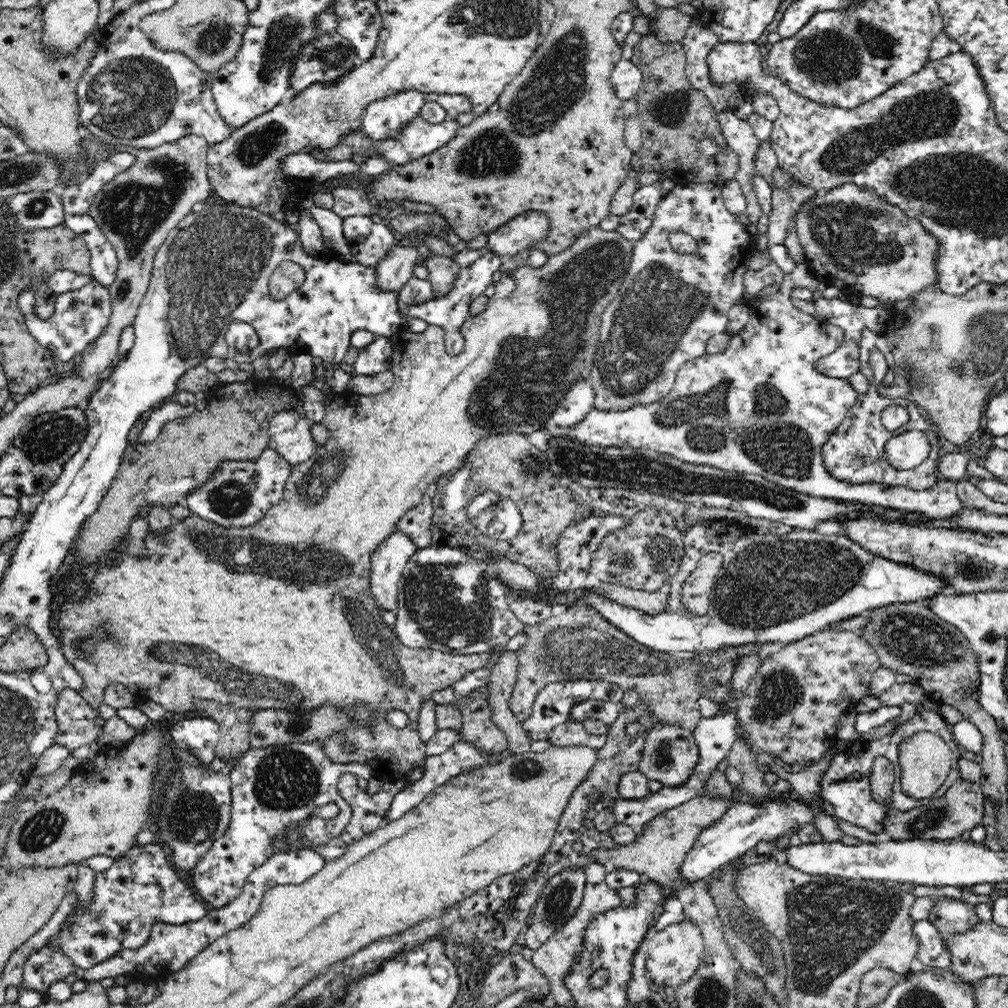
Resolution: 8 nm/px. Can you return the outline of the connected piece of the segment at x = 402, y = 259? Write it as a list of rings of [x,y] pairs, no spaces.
[[[402,242],[395,244],[387,255],[374,266],[376,269],[376,286],[381,292],[399,291],[413,277],[414,266],[418,264],[420,254],[416,247]]]

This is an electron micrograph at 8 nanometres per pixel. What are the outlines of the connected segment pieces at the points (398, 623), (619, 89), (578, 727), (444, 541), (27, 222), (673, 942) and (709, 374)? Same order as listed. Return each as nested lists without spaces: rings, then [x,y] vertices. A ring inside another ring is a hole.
[[[404,602],[398,604],[396,614],[397,618],[392,629],[404,646],[420,649],[431,648],[446,653],[446,648],[444,648],[442,644],[438,644],[438,642],[434,642],[434,640],[430,640],[430,638],[426,638],[426,636],[422,634],[420,626],[412,620],[410,610],[404,606]]]
[[[621,59],[611,72],[614,93],[620,100],[635,99],[643,82],[643,72],[632,61]]]
[[[566,721],[550,731],[548,741],[561,747],[586,745],[598,750],[606,744],[606,737],[588,733],[584,729],[583,721]]]
[[[508,432],[482,438],[466,456],[462,468],[440,476],[440,491],[431,499],[434,502],[431,524],[434,545],[455,545],[481,559],[486,556],[487,562],[491,561],[491,555],[508,558],[526,565],[542,580],[555,578],[559,574],[556,544],[566,527],[575,522],[576,503],[569,490],[563,490],[558,484],[559,477],[549,471],[551,466],[545,452],[532,446],[527,435]],[[486,490],[512,499],[520,511],[522,522],[513,538],[498,540],[486,536],[467,520],[466,506],[474,496]]]
[[[59,190],[21,192],[7,202],[22,231],[52,228],[65,222]]]
[[[687,917],[682,922],[670,924],[650,936],[646,944],[645,972],[657,985],[675,986],[687,980],[702,964],[704,939],[700,929]]]
[[[806,262],[796,264],[794,270],[789,274],[785,275],[782,280],[782,285],[778,293],[774,296],[756,296],[749,295],[743,302],[747,307],[747,311],[750,312],[749,322],[744,326],[744,329],[738,334],[732,336],[730,344],[726,346],[726,349],[722,353],[715,353],[710,355],[705,353],[703,356],[694,358],[694,360],[686,362],[678,372],[675,384],[666,396],[663,396],[659,402],[654,402],[652,404],[646,405],[636,405],[629,409],[614,411],[604,411],[602,409],[591,410],[586,414],[584,420],[580,420],[579,424],[576,424],[570,429],[562,429],[562,426],[556,426],[555,430],[552,432],[548,431],[546,426],[543,426],[542,430],[544,432],[545,438],[548,443],[550,440],[570,440],[571,442],[578,442],[579,444],[590,445],[591,447],[614,447],[614,448],[643,448],[650,449],[663,455],[673,456],[675,459],[681,460],[682,462],[687,462],[695,465],[706,465],[708,467],[716,467],[720,470],[725,470],[726,472],[739,472],[746,474],[756,474],[763,476],[766,480],[771,480],[784,488],[789,488],[790,490],[796,490],[798,492],[805,492],[810,496],[817,496],[818,498],[830,498],[834,500],[852,500],[852,502],[857,502],[860,504],[872,504],[877,506],[877,508],[893,508],[898,512],[918,512],[923,514],[923,516],[938,518],[951,518],[960,508],[965,508],[964,503],[960,500],[957,493],[956,482],[948,479],[940,479],[933,487],[928,488],[925,491],[915,491],[902,486],[882,486],[882,483],[862,483],[862,484],[850,484],[844,483],[838,479],[835,479],[826,471],[826,466],[824,466],[822,460],[822,446],[828,441],[828,438],[836,431],[836,428],[848,416],[850,408],[856,404],[858,400],[859,392],[852,387],[848,379],[841,379],[838,377],[830,377],[822,375],[820,372],[816,371],[815,365],[818,360],[823,357],[829,356],[832,352],[835,352],[842,344],[845,333],[842,328],[828,323],[824,320],[817,320],[816,318],[810,316],[810,314],[805,314],[805,312],[800,311],[796,306],[792,304],[792,290],[794,288],[800,288],[803,285],[808,285],[811,292],[816,291],[819,287],[820,281],[815,277],[815,274],[810,270]]]

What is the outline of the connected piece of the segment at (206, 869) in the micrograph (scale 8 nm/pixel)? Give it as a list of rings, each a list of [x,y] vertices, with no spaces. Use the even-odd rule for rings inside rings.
[[[307,741],[304,743],[292,742],[290,744],[270,745],[266,748],[249,748],[235,768],[231,770],[231,814],[228,830],[214,842],[212,850],[208,850],[202,860],[196,862],[194,868],[188,874],[188,882],[194,888],[195,894],[204,901],[209,909],[220,909],[226,907],[242,891],[243,885],[253,870],[260,868],[266,860],[277,855],[275,852],[275,838],[282,837],[287,832],[290,824],[300,824],[302,828],[302,846],[310,849],[325,846],[332,838],[342,834],[351,822],[351,816],[356,809],[342,799],[338,792],[338,782],[343,775],[355,774],[357,783],[362,791],[367,790],[368,780],[373,776],[370,765],[362,763],[334,763],[326,753],[320,741]],[[335,803],[338,805],[338,816],[332,820],[323,820],[311,813],[322,806]]]

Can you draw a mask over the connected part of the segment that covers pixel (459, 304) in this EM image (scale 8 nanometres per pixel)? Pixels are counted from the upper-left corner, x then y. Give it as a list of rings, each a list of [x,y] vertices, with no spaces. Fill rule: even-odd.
[[[488,248],[486,254],[478,258],[474,264],[461,267],[455,288],[451,291],[451,294],[448,294],[448,297],[434,297],[429,302],[408,306],[408,318],[419,318],[425,321],[426,325],[440,326],[445,331],[446,351],[450,355],[462,353],[464,340],[460,335],[460,326],[469,318],[472,304],[481,298],[484,295],[484,290],[487,286],[490,286],[492,278],[494,278],[494,272],[498,272],[502,264],[500,257]]]

